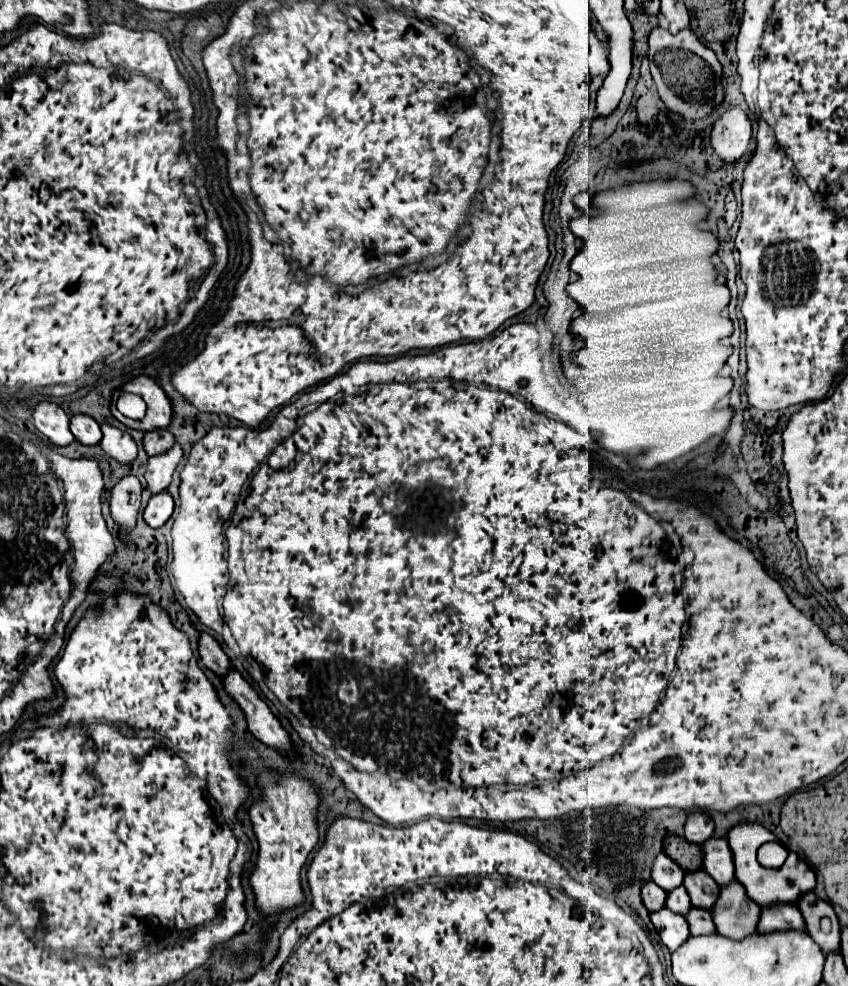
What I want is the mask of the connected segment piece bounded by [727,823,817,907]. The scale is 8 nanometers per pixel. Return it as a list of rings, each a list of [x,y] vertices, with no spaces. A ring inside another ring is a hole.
[[[743,823],[743,825],[737,825],[729,831],[729,847],[733,851],[733,863],[735,863],[735,877],[737,881],[745,887],[747,895],[759,905],[759,907],[771,907],[771,905],[781,905],[781,903],[791,903],[795,905],[799,901],[801,895],[809,893],[809,891],[815,891],[817,887],[817,877],[815,877],[815,871],[803,861],[797,857],[797,853],[789,853],[789,857],[785,859],[785,863],[779,867],[779,869],[767,869],[763,865],[759,865],[757,861],[757,849],[763,845],[763,843],[769,843],[769,841],[777,841],[777,837],[767,831],[765,827],[757,825],[757,823]]]

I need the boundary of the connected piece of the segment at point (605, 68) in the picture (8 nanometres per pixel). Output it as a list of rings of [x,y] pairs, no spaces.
[[[595,37],[589,51],[589,71],[593,77],[603,77],[609,73],[609,61],[605,53],[605,45]]]

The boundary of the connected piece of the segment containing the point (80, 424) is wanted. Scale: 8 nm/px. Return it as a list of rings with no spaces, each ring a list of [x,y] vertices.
[[[73,415],[71,417],[71,433],[77,437],[77,441],[81,441],[83,445],[99,445],[99,441],[103,439],[101,427],[97,425],[97,421],[89,415]]]

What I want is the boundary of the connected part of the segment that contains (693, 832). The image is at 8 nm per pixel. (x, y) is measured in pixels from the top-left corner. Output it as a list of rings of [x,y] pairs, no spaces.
[[[691,813],[685,823],[685,839],[695,845],[703,845],[713,835],[713,821],[707,813]]]

